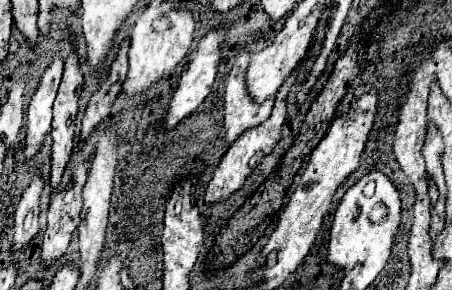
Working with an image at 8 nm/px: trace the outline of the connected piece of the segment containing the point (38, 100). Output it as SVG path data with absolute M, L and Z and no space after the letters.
M58 54L52 56L52 64L44 72L38 90L30 100L28 122L26 122L26 148L24 148L26 162L38 156L46 134L52 130L52 102L60 86L62 66L64 66L64 60Z

